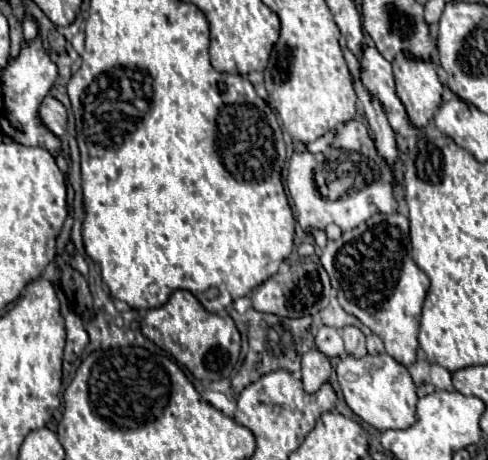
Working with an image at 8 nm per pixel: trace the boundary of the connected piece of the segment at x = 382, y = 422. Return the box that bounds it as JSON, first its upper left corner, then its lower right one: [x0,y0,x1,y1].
[337,354,417,430]

